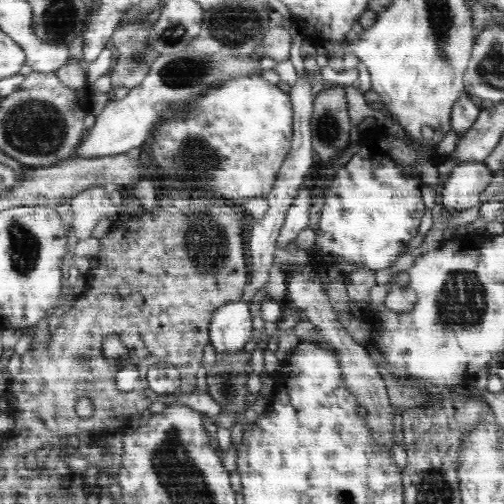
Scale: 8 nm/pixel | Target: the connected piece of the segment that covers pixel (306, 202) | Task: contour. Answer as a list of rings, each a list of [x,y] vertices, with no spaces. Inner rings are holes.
[[[307,188],[299,189],[297,195],[293,198],[290,208],[287,209],[282,230],[280,230],[278,238],[276,238],[277,248],[290,244],[300,230],[308,228],[308,220],[310,220],[308,216],[313,202],[314,196],[310,195],[310,191]]]

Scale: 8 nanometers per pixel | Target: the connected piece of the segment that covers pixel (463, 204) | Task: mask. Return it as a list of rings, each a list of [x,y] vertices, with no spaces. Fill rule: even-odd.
[[[485,162],[458,163],[450,173],[441,195],[442,206],[448,214],[480,206],[480,194],[492,182],[494,172]]]

